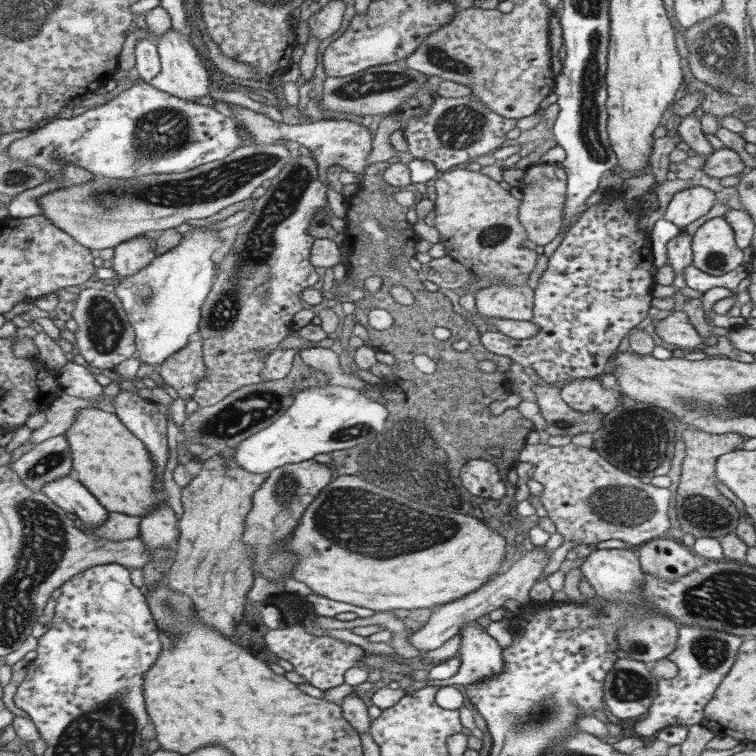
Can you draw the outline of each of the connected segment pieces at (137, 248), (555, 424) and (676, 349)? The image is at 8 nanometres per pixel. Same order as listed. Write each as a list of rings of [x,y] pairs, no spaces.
[[[148,233],[130,237],[114,247],[111,261],[118,276],[126,277],[146,267],[156,257],[156,240],[157,235]]]
[[[558,384],[538,385],[532,395],[546,421],[546,432],[550,436],[576,436],[582,432],[596,432],[604,422],[606,414],[598,412],[576,412],[561,397]]]
[[[684,311],[673,312],[658,321],[654,326],[654,332],[658,338],[662,338],[665,348],[670,350],[674,357],[694,352],[696,346],[704,342],[704,338],[690,324],[690,318]]]

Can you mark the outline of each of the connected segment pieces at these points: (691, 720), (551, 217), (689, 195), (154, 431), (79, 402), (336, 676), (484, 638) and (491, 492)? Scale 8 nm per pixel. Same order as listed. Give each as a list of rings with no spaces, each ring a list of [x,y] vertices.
[[[684,626],[678,630],[679,640],[677,650],[666,656],[668,660],[678,666],[678,674],[670,679],[658,679],[658,696],[650,704],[648,712],[636,720],[634,732],[637,736],[653,736],[656,732],[672,725],[690,727],[701,723],[704,719],[704,708],[714,692],[716,692],[722,679],[728,674],[736,660],[739,647],[743,640],[738,636],[698,628],[698,626]]]
[[[536,164],[525,170],[524,177],[520,179],[517,187],[524,194],[519,206],[519,221],[524,225],[527,238],[536,245],[550,244],[562,228],[564,219],[564,203],[567,197],[567,176],[560,164]]]
[[[694,185],[684,188],[672,196],[664,218],[676,224],[679,229],[686,229],[688,224],[708,214],[715,202],[714,192],[707,187]]]
[[[121,390],[120,393],[113,398],[110,409],[126,425],[126,428],[146,445],[148,453],[152,455],[154,473],[156,473],[152,487],[154,487],[154,489],[164,489],[164,471],[168,462],[169,449],[166,437],[167,420],[162,404],[146,401],[134,392]]]
[[[68,394],[53,399],[50,406],[44,408],[46,423],[33,430],[24,448],[32,448],[48,438],[65,434],[66,430],[72,426],[72,422],[76,420],[78,410],[90,407],[92,407],[90,401]]]
[[[302,624],[290,625],[288,628],[278,628],[266,634],[268,650],[279,658],[288,660],[294,666],[293,670],[308,680],[308,684],[326,691],[344,684],[346,671],[358,664],[365,652],[359,646],[335,640],[328,636],[316,637],[310,635],[309,629]]]
[[[468,621],[458,630],[461,635],[457,656],[461,662],[458,671],[448,680],[452,684],[468,685],[482,681],[504,669],[502,648],[477,621]]]
[[[481,458],[470,460],[468,464],[464,464],[460,480],[470,494],[484,500],[498,500],[506,494],[504,476],[493,460],[486,461]]]

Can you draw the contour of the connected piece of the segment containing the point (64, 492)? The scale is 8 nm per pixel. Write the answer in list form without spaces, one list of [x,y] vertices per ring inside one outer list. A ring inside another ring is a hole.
[[[72,474],[46,481],[41,491],[60,509],[77,515],[86,527],[93,527],[88,528],[89,532],[101,526],[108,517],[106,508],[80,481],[74,480]]]

